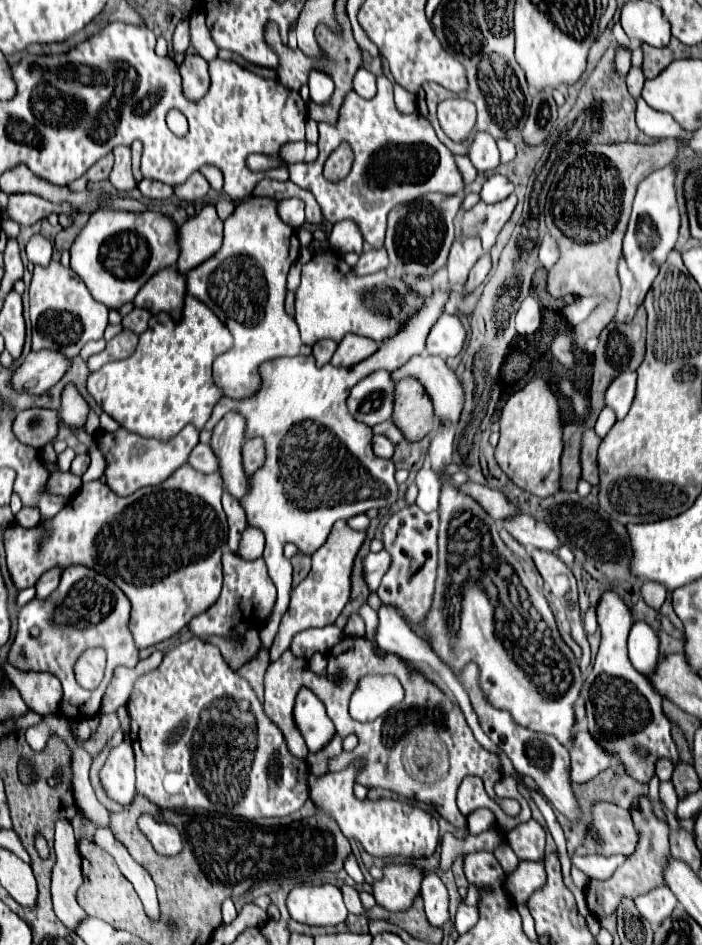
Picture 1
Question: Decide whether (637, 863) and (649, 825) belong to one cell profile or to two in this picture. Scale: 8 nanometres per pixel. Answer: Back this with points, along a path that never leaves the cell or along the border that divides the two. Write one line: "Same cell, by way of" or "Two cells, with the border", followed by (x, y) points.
Same cell, by way of (645, 844)

